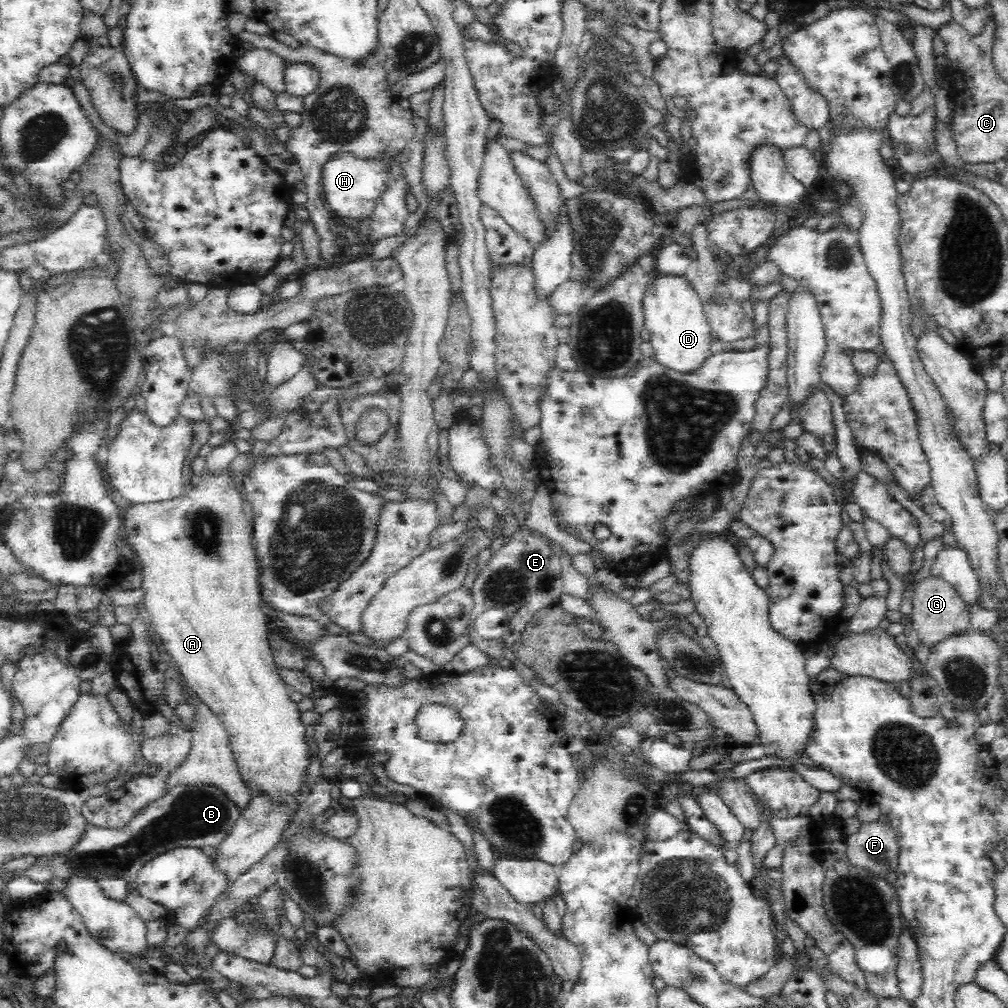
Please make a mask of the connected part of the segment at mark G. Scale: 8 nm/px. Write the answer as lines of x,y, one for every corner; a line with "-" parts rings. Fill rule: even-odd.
932,572
930,576
922,578
914,586
910,616
921,644
928,648
939,640
955,635
971,626
968,610
966,610
958,591
950,584
950,581
940,578
938,575
932,575

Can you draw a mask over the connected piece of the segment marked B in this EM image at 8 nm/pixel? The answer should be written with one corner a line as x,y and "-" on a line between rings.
188,784
168,788
164,796
152,799
143,807
140,807
134,816
123,827
101,827
94,823
86,823
82,834
79,836
76,844
62,854
47,855
48,870
54,878
70,880
77,876
78,878
89,878
89,880
98,880
99,877
108,876
110,878
119,878
125,884
132,884
137,879
139,870
150,862
152,858
165,854
167,851
182,846
190,846
202,849
204,847
213,847
220,844
226,833
234,826
234,822
239,819
241,814
240,807
232,801
227,792
217,786
208,784

